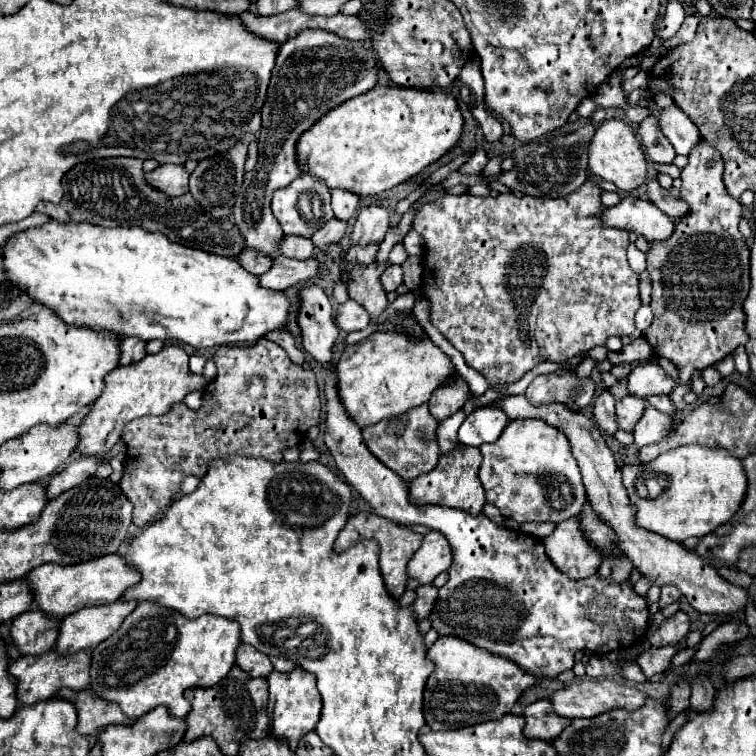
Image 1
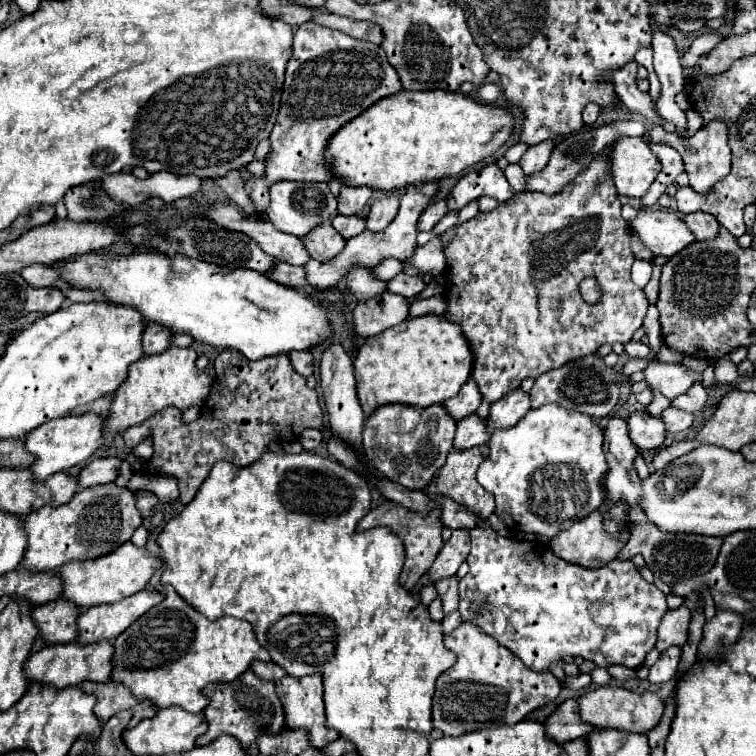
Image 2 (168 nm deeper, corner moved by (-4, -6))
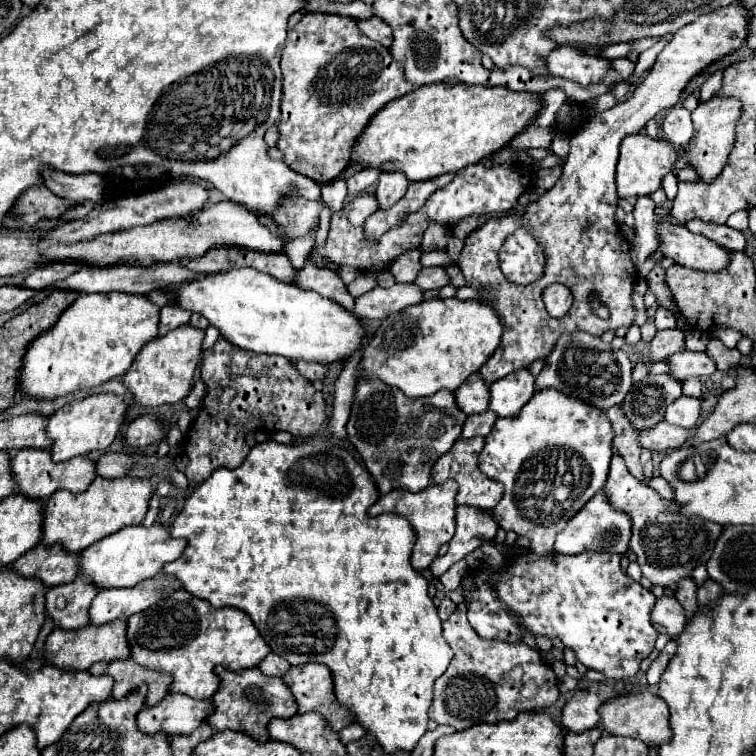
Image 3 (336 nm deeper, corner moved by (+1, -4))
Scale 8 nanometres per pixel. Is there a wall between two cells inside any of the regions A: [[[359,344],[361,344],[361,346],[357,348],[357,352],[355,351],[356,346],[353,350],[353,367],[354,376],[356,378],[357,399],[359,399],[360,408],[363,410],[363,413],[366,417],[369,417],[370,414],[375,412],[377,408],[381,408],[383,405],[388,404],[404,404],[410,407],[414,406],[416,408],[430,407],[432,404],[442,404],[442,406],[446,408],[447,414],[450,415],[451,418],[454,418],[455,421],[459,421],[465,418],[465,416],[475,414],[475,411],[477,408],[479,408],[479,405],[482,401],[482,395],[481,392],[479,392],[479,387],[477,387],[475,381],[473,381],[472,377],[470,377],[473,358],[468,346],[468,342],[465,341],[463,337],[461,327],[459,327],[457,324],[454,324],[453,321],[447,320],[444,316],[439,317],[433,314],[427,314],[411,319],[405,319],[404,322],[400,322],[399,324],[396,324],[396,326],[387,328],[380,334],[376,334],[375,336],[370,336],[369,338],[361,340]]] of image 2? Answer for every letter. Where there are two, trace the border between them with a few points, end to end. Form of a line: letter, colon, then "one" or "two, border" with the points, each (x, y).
A: two, border (470, 377), (460, 387), (456, 395), (441, 403)

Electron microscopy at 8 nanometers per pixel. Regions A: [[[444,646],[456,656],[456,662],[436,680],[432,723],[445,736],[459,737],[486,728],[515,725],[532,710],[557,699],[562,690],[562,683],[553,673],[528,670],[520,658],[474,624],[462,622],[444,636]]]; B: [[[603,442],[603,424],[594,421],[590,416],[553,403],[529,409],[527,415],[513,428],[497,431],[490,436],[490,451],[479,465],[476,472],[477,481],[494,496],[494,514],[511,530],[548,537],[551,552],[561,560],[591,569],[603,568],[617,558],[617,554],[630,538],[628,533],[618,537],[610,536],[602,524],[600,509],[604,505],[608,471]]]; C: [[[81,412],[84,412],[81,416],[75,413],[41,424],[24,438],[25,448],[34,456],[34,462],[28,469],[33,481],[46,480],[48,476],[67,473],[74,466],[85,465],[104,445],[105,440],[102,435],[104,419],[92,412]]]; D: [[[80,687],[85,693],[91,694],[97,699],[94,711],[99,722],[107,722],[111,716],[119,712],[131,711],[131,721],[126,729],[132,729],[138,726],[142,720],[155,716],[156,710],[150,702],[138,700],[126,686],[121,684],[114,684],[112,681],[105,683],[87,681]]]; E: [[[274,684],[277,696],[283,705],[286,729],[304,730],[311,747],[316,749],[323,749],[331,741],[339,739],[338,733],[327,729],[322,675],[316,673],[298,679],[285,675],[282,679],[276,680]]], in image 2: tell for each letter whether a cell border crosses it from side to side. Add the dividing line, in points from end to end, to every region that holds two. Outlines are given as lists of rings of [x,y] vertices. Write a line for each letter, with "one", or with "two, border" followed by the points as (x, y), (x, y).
A: one
B: two, border (599, 510), (596, 509), (567, 529), (561, 530), (549, 538)
C: one
D: one
E: one

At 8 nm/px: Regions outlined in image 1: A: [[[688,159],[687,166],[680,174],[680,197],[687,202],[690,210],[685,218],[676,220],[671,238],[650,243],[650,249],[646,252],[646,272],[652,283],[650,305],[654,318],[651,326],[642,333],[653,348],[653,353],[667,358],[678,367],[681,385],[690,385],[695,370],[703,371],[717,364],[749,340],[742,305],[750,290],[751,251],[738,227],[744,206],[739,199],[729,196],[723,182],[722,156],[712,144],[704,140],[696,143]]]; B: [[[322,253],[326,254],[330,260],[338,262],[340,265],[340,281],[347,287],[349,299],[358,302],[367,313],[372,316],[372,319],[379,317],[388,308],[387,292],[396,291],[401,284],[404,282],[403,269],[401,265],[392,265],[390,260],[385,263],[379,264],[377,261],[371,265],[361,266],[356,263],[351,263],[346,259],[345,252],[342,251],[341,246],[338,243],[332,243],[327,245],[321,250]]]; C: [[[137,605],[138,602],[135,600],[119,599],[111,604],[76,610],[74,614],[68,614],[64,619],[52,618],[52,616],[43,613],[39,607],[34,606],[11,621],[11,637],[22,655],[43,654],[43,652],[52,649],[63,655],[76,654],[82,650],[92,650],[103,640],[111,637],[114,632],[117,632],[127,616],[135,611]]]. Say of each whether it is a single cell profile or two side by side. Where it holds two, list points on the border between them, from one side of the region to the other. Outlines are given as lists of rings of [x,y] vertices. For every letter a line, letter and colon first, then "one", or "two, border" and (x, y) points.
A: one
B: two, border (391, 265), (379, 277), (385, 293)
C: two, border (62, 619), (58, 627), (58, 636), (54, 648)

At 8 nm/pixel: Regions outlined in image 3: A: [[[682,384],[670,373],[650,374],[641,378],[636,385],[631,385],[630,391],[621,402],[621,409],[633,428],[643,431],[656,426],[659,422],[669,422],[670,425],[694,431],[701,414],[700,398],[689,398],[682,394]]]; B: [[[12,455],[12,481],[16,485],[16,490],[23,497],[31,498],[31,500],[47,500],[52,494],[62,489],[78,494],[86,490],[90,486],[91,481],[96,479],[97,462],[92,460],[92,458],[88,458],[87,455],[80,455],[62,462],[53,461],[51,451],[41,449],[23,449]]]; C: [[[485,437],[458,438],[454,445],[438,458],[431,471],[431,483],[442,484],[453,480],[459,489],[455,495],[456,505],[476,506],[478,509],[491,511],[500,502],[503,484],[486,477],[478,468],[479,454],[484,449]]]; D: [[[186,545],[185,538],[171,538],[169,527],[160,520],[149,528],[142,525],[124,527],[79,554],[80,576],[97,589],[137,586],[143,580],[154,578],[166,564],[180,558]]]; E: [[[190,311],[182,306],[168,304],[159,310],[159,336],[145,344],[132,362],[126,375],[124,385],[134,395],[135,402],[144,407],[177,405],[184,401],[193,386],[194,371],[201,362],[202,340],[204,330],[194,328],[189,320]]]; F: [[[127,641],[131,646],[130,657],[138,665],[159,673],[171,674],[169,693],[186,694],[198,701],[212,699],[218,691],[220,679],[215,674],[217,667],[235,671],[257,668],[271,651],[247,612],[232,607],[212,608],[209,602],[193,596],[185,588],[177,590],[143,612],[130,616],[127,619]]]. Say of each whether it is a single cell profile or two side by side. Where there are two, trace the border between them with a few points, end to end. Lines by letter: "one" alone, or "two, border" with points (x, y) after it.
A: two, border (682, 395), (664, 409), (664, 420)
B: one
C: one
D: one
E: two, border (188, 323), (183, 323), (167, 333), (159, 335)
F: one

